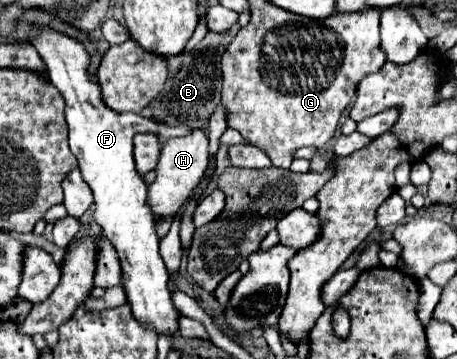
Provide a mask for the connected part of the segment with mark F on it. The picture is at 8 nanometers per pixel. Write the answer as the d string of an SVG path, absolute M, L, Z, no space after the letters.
M35 25L31 43L41 55L51 83L65 99L69 147L79 161L83 179L93 191L95 221L101 225L103 235L119 253L127 303L131 305L135 319L139 319L143 325L155 329L157 333L167 331L169 335L177 335L179 313L171 303L171 293L167 289L169 275L159 255L159 237L155 233L153 215L147 211L147 185L135 169L133 137L137 133L155 133L167 141L171 137L185 135L189 127L157 125L143 113L117 113L109 109L103 103L99 81L95 81L87 71L91 65L91 55L79 39Z

